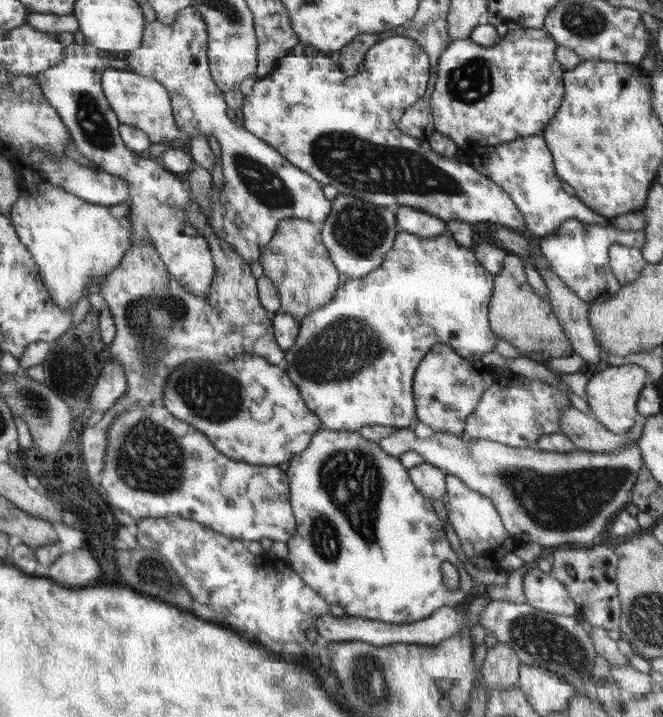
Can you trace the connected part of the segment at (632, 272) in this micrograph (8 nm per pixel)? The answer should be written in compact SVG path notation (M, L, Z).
M622 243L611 244L610 267L622 286L638 278L646 265L642 250Z

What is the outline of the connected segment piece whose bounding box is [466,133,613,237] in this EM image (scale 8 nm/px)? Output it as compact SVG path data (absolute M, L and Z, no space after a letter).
M542 133L494 146L480 145L480 148L472 150L466 161L511 195L527 220L526 228L536 236L545 237L554 233L571 218L600 226L613 224L613 221L596 214L576 195L571 196L562 189L561 178L555 171L554 156Z

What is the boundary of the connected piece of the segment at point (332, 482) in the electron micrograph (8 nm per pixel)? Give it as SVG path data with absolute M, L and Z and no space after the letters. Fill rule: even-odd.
M320 429L311 438L311 444L306 450L303 450L296 457L288 462L288 478L291 490L291 506L295 513L296 522L300 522L297 527L297 533L290 541L287 541L288 554L286 560L291 563L293 571L302 576L302 579L312 590L327 600L328 604L338 604L342 606L346 615L367 618L368 620L382 621L392 624L413 623L423 620L431 616L443 606L456 607L458 602L462 602L464 598L470 596L470 588L474 592L474 582L472 578L466 574L466 569L462 566L462 561L458 560L458 556L454 554L454 550L450 548L442 522L434 512L434 506L430 504L430 500L416 488L412 482L408 469L400 463L399 458L392 457L387 451L370 439L364 438L359 432L348 432L337 430ZM448 562L456 566L460 575L459 589L451 591L442 581L442 563Z

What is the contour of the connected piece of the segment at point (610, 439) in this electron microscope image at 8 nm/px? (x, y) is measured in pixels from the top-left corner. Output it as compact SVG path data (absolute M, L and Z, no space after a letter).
M566 407L559 416L560 433L566 434L576 449L609 453L636 441L638 429L620 435L608 430L598 419L576 407Z

